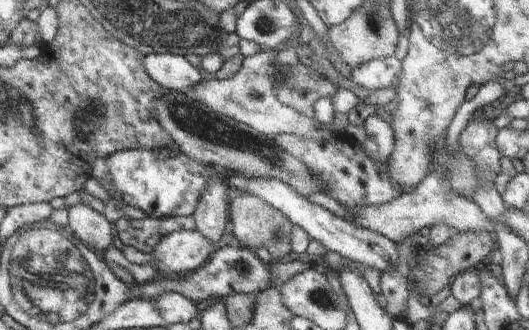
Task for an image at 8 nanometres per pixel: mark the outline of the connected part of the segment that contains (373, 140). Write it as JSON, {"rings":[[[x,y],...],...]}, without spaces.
{"rings":[[[375,114],[368,115],[362,121],[366,136],[362,142],[362,152],[374,162],[388,162],[393,149],[393,134],[390,125]]]}

